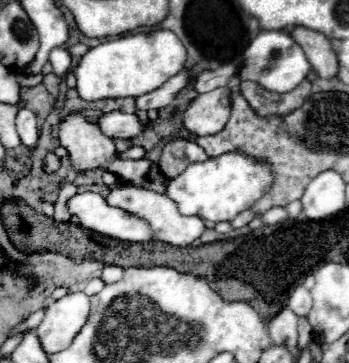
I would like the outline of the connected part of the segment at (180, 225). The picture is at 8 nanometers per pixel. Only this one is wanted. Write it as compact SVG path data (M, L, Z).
M122 184L118 190L110 192L106 202L110 206L126 210L128 214L132 214L136 218L146 220L150 224L150 228L152 228L154 238L160 240L160 242L172 244L172 246L190 246L206 230L204 220L200 220L198 216L182 216L178 212L176 204L172 204L172 200L168 200L166 194L158 194L158 192L152 192L152 190L144 190L144 188L136 188L136 186L130 186L130 184Z

